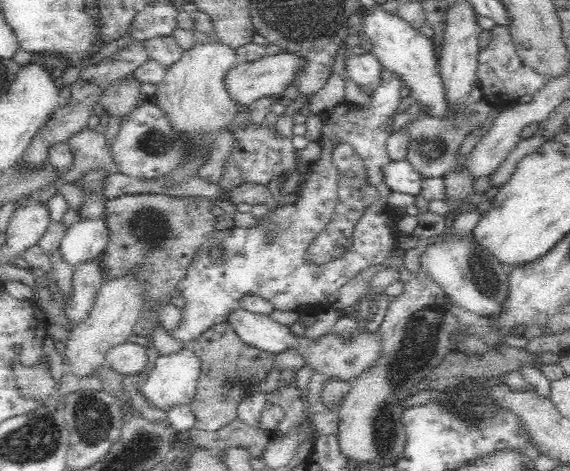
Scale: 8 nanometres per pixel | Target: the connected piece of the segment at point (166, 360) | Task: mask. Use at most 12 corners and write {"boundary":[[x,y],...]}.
{"boundary":[[190,345],[160,356],[137,386],[167,412],[192,404],[201,361]]}

